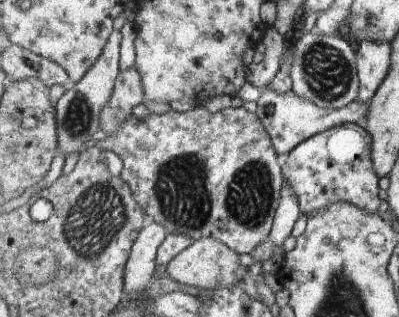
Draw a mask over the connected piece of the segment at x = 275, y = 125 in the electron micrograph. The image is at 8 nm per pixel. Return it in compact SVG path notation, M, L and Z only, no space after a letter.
M271 89L263 91L257 102L256 112L266 125L267 131L270 132L275 149L284 159L300 143L314 135L319 135L328 129L339 127L339 125L347 125L347 123L364 124L369 111L371 111L371 102L361 103L361 101L355 101L341 109L327 109L319 107L317 103L303 97L303 95L297 95L293 89L285 93L279 93L279 91Z

